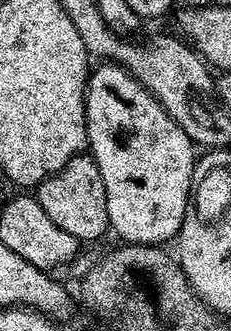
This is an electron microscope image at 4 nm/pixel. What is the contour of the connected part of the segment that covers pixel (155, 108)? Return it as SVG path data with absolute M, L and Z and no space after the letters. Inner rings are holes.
M104 62L99 65L100 69L93 71L88 78L88 94L86 103L88 105L88 142L92 159L98 162L98 170L102 170L102 182L106 182L106 206L108 207L108 222L111 231L117 232L129 244L155 244L157 246L167 245L167 240L175 241L180 235L180 228L184 224L184 217L190 211L190 197L194 191L194 177L198 172L198 152L191 140L179 126L166 114L166 110L133 76L114 62Z

